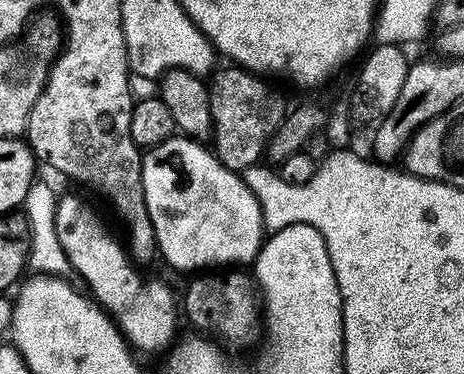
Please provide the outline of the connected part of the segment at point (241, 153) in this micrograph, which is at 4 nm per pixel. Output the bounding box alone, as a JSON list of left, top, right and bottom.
[209,66,284,174]

